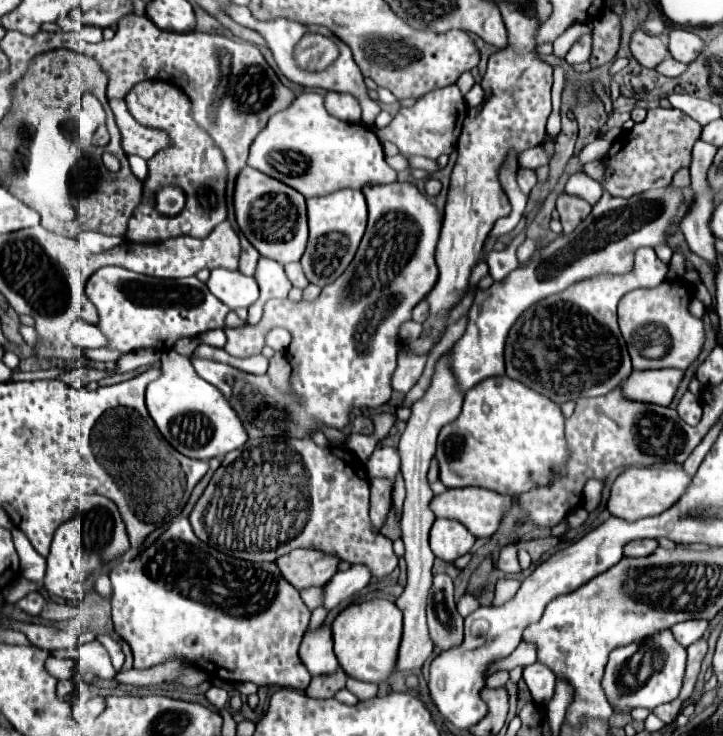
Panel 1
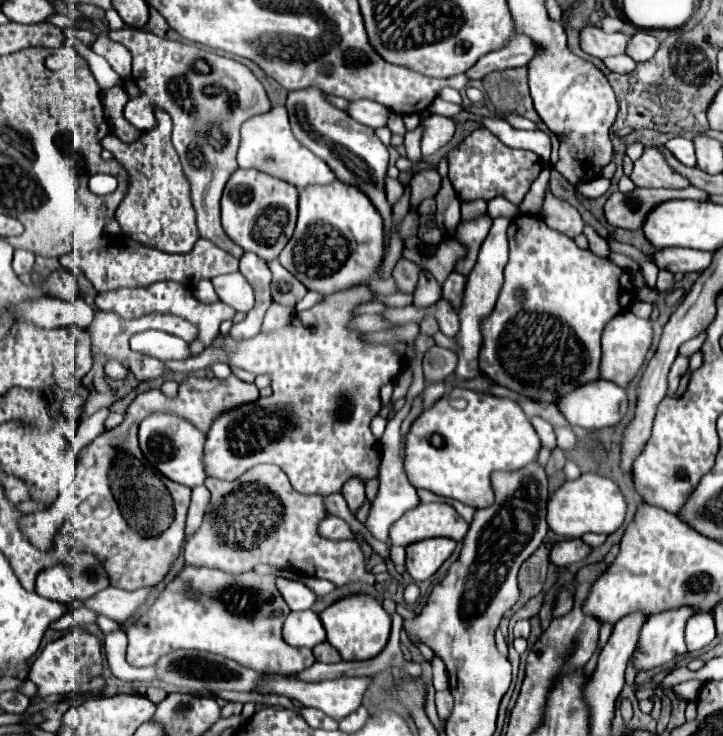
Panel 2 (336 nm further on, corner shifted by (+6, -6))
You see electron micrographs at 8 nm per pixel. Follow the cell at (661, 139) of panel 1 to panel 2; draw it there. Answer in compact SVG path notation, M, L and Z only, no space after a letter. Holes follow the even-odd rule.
M655 146L645 148L643 156L635 162L631 180L635 182L635 186L641 186L641 188L677 188L677 190L681 190L681 188L689 186L689 182L683 176L679 176L677 172L673 172L669 168L663 154Z

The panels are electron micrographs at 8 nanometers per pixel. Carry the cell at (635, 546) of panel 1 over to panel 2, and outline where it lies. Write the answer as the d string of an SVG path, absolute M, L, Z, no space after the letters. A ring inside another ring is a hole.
M561 540L549 552L549 562L555 566L569 566L573 562L581 562L591 548L583 540Z

